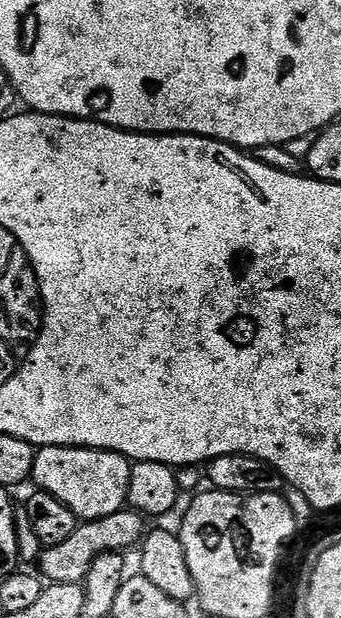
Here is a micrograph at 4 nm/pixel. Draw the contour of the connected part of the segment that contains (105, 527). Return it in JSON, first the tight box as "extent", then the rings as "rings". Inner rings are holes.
{"extent":[38,508,146,584],"rings":[[[125,508],[114,512],[110,516],[101,518],[89,518],[81,521],[66,540],[62,540],[57,546],[49,546],[40,555],[38,570],[49,583],[74,584],[83,583],[84,577],[90,572],[90,564],[98,560],[103,554],[119,554],[128,552],[132,545],[143,539],[146,533],[145,515],[136,513],[131,508]],[[136,542],[136,543],[135,543]]]}

